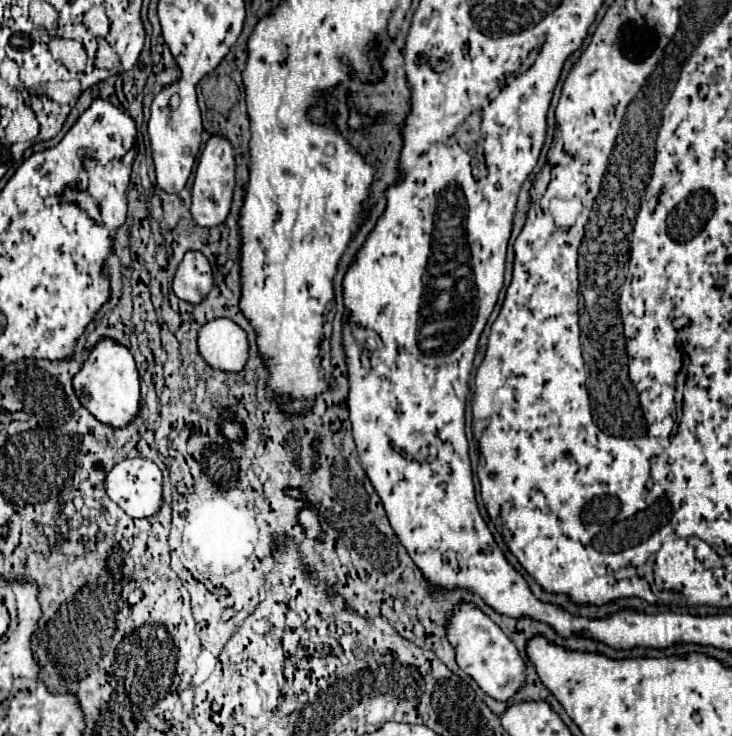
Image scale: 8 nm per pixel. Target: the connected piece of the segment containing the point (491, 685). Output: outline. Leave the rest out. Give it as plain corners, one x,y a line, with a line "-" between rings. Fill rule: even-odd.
461,604
459,610
453,614
453,618
449,620
447,630
449,630
449,642
457,650
459,668
465,674
469,674
487,696
499,702
507,702
527,684
525,662
517,646
501,632
501,628
495,622
491,622
473,604

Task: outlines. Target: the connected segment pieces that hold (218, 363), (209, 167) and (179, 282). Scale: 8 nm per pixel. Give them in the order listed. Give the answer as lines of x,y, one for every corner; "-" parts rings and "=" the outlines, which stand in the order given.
213,320
199,330
199,352
213,368
239,372
247,362
247,336
231,320
=
211,134
209,140
205,142
205,148
199,156
197,172
195,172
195,182
193,182
193,204
191,204
191,214
193,220
199,226
217,226
221,224
231,208
231,196
235,188
235,158
233,158
233,146
231,142
221,136
221,134
=
187,252
173,278
173,292
177,298
189,304
199,304
209,294
211,286
213,272
207,258
201,252

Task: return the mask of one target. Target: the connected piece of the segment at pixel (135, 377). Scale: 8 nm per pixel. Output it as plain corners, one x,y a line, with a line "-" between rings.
101,340
95,350
85,360
83,368
73,380
73,388
81,404
103,424
111,428
129,426
141,412
141,392
139,392
139,372
129,348
115,344
113,340

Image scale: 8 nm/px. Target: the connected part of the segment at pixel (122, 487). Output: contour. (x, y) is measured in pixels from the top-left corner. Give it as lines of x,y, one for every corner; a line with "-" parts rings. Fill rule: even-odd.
127,458
107,474
105,480
109,498
119,504
131,518
149,518
163,506
163,474
159,466
149,458

